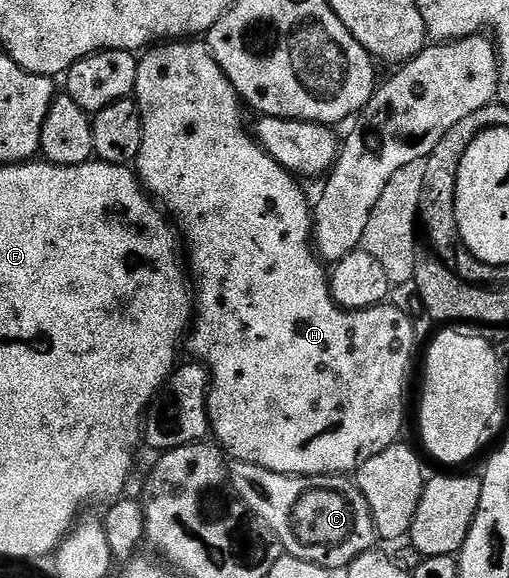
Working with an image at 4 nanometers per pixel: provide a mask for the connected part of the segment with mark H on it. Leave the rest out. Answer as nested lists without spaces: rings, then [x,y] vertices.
[[[195,38],[163,42],[158,46],[148,47],[138,57],[138,61],[133,99],[139,105],[143,141],[133,168],[139,177],[139,183],[177,225],[182,239],[191,240],[189,276],[193,281],[193,327],[189,332],[189,344],[191,340],[191,352],[195,355],[192,357],[211,373],[211,390],[207,393],[210,435],[216,436],[214,439],[218,447],[232,461],[261,466],[270,472],[280,472],[286,476],[338,476],[354,473],[365,462],[369,462],[369,458],[381,454],[381,450],[400,439],[399,431],[403,428],[403,395],[407,392],[407,379],[411,376],[411,363],[415,360],[414,322],[401,309],[394,308],[391,302],[350,312],[333,299],[328,269],[323,269],[326,268],[324,261],[319,259],[313,243],[312,201],[307,201],[306,194],[299,189],[300,181],[259,145],[248,125],[247,128],[243,125],[244,105],[206,43]]]

